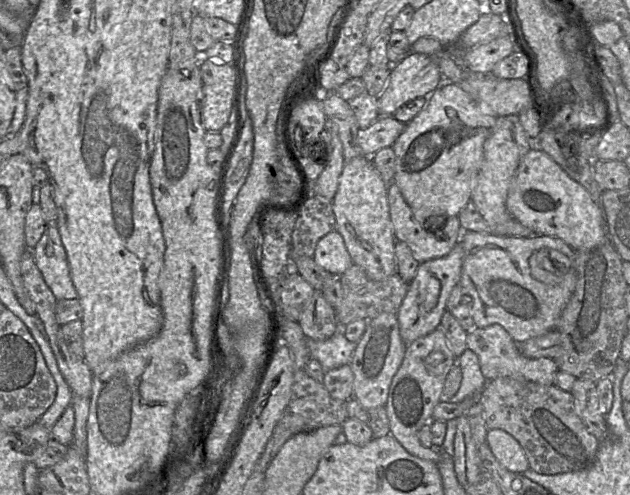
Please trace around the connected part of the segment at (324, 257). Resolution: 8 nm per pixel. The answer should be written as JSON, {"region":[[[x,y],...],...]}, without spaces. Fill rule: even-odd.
{"region":[[[337,230],[329,232],[318,241],[313,259],[328,273],[340,276],[353,264],[343,237]]]}

